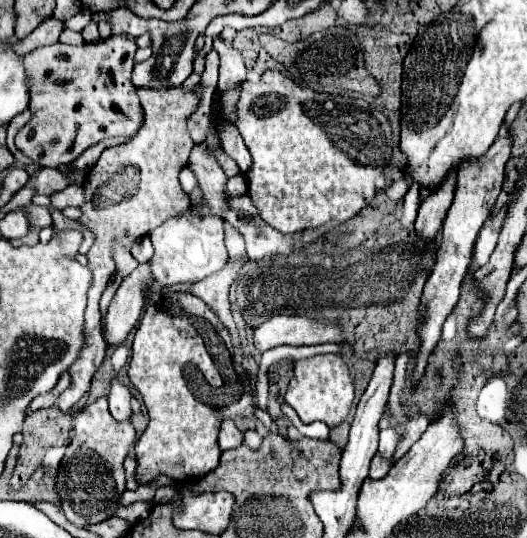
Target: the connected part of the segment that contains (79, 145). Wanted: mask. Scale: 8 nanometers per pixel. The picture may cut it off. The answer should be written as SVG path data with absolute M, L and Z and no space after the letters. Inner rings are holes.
M120 34L100 42L86 42L82 46L68 46L56 42L52 46L44 46L26 54L26 66L30 66L30 74L34 74L34 82L30 82L32 118L16 134L18 150L40 166L58 168L62 164L74 162L86 148L98 144L104 138L134 136L144 120L144 110L140 106L136 86L132 84L136 50L136 40L128 34Z

